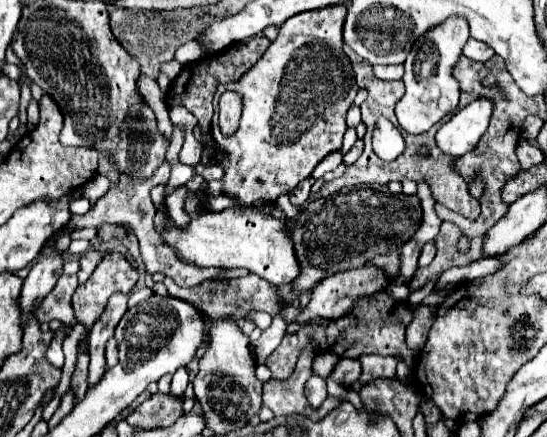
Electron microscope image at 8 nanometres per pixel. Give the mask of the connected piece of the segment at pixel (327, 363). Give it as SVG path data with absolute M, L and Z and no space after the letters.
M322 353L314 358L312 370L314 374L326 378L338 363L339 357L334 353Z

